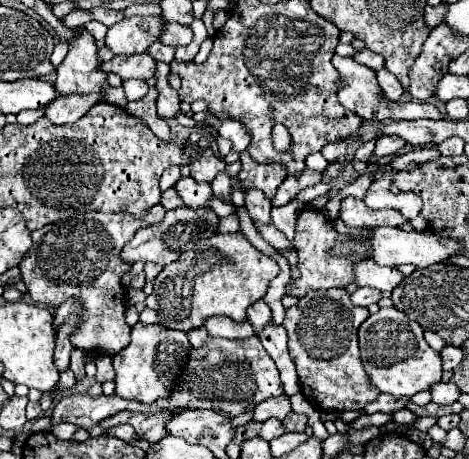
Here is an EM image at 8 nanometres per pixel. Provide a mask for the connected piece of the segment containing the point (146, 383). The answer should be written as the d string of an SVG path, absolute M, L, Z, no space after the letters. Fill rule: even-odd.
M137 322L131 328L129 346L121 350L117 356L113 356L113 366L117 372L115 394L143 404L151 404L157 398L165 398L165 394L171 392L171 386L175 386L175 382L179 380L179 374L181 374L183 362L187 362L189 350L191 350L191 344L187 342L185 332L171 330L161 324L147 326L143 322Z

